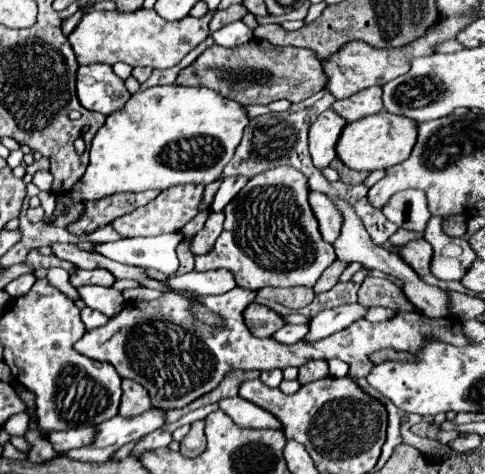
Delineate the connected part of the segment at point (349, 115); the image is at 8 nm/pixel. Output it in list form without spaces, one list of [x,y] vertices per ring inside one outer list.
[[[371,86],[367,90],[357,92],[351,98],[345,100],[335,100],[331,106],[343,120],[347,122],[355,122],[359,118],[377,114],[383,110],[383,102],[381,102],[381,86]]]

